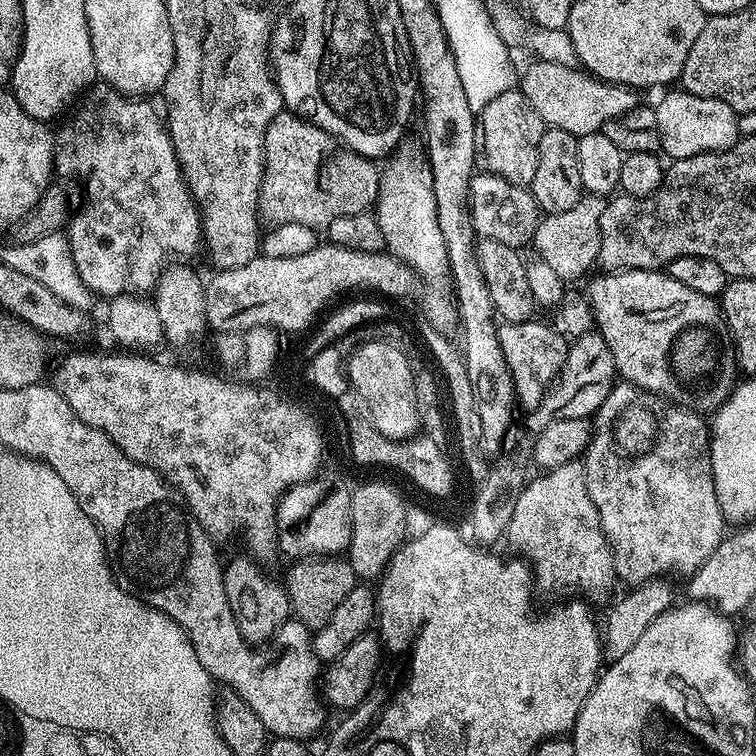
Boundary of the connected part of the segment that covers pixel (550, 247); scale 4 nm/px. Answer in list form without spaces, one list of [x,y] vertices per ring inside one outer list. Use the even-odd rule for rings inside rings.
[[[585,194],[578,206],[553,212],[541,219],[534,241],[535,255],[549,263],[557,271],[558,278],[572,282],[579,276],[587,277],[593,271],[592,264],[594,268],[600,259],[600,223],[605,203],[605,197]]]

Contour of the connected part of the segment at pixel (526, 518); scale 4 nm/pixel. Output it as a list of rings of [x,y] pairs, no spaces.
[[[583,459],[571,460],[566,462],[566,466],[558,466],[557,468],[550,468],[541,471],[540,476],[536,476],[525,483],[522,494],[518,494],[518,502],[514,505],[514,518],[510,518],[510,526],[506,533],[507,543],[512,543],[516,548],[525,548],[530,555],[536,559],[534,563],[535,577],[544,584],[557,584],[562,591],[568,592],[564,594],[575,594],[580,598],[592,598],[588,596],[604,596],[611,590],[615,584],[618,584],[618,577],[616,574],[616,567],[614,566],[614,554],[610,542],[606,538],[606,534],[602,530],[602,522],[598,518],[598,510],[594,506],[594,502],[590,502],[590,490],[586,490],[586,470],[584,469]]]

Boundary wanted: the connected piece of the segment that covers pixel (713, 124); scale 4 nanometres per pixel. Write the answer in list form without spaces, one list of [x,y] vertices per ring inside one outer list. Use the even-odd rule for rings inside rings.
[[[668,90],[655,105],[658,134],[663,155],[669,161],[694,158],[694,154],[724,152],[740,139],[738,113],[718,98],[698,98],[683,90]],[[676,91],[676,92],[672,92]]]

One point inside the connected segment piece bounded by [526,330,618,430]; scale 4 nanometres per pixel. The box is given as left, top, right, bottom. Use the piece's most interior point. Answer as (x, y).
(589, 373)

